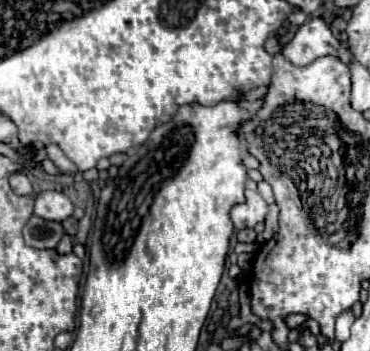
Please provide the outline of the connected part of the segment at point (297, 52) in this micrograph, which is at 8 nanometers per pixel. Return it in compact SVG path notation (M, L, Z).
M321 16L307 20L295 34L295 38L283 46L281 54L295 66L309 66L323 56L335 56L351 66L351 52L331 34Z

